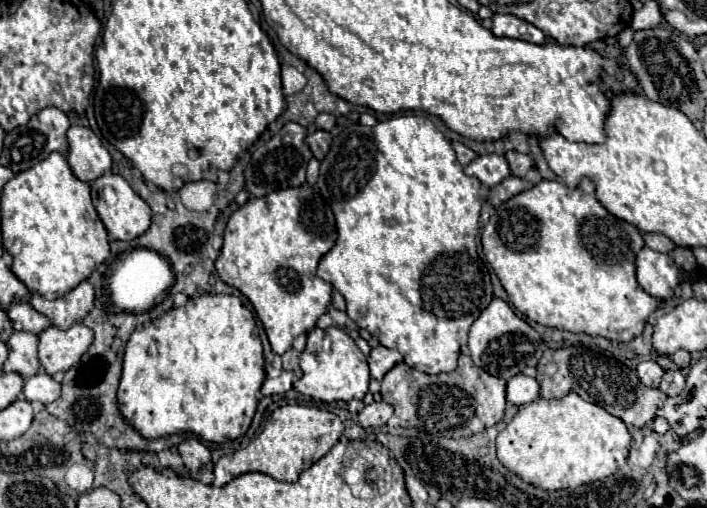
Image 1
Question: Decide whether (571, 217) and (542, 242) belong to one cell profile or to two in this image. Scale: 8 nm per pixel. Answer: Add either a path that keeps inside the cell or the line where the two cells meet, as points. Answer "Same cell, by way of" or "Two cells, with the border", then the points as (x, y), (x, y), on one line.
Same cell, by way of (571, 220)

